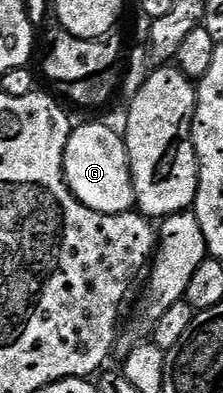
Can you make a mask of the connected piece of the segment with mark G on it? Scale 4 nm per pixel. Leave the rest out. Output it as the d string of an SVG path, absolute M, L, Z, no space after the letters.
M97 121L78 124L69 134L65 152L65 182L84 205L91 207L91 211L107 215L130 212L135 205L135 191L124 136Z

